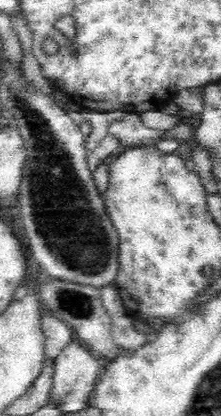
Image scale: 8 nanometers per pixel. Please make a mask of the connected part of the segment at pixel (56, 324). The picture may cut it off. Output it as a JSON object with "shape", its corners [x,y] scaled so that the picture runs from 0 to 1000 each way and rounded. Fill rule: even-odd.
{"shape":[[[190,745],[186,786],[204,808],[204,856],[253,861],[281,841],[326,825],[339,798],[285,769],[222,745]]]}

